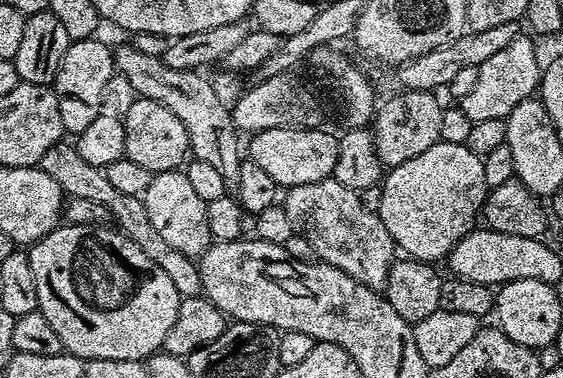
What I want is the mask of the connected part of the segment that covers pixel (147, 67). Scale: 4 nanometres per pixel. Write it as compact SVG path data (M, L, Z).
M132 43L114 49L114 68L117 76L123 77L138 97L147 97L156 103L164 103L188 131L190 153L193 160L209 163L224 179L227 190L236 191L240 187L240 167L244 160L244 149L238 146L239 130L234 128L234 119L228 105L222 102L214 85L201 72L185 69L169 69L161 57L144 55Z

